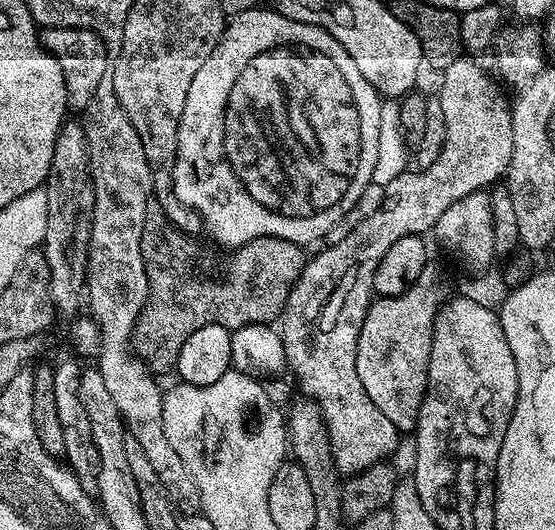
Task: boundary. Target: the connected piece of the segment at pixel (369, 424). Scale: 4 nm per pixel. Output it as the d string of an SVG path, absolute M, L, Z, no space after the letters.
M377 226L362 227L362 233L353 233L354 241L340 239L340 243L326 245L318 257L318 261L311 260L308 268L302 273L294 285L294 292L288 295L288 303L284 314L286 329L284 340L286 342L286 364L294 365L295 377L302 381L302 387L307 398L316 399L322 420L325 421L326 430L333 450L334 466L343 474L349 475L359 469L372 467L376 461L385 461L390 452L398 445L400 434L391 427L388 419L366 397L366 392L356 375L356 343L358 342L358 326L364 323L366 306L375 296L374 274L370 272L370 265L378 265L378 249L386 248L382 236L378 234Z

